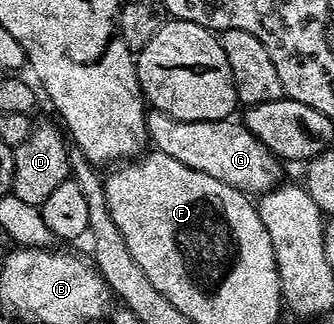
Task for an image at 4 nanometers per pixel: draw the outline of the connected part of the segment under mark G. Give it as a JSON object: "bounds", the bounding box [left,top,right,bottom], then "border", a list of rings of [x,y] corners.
{"bounds":[146,110,284,194],"border":[[[150,110],[146,114],[146,139],[157,151],[168,154],[168,158],[176,158],[176,162],[184,162],[184,166],[200,170],[200,174],[208,174],[208,178],[216,178],[244,193],[261,194],[279,187],[284,180],[283,161],[250,133],[245,123],[236,121],[227,118],[188,122]]]}

